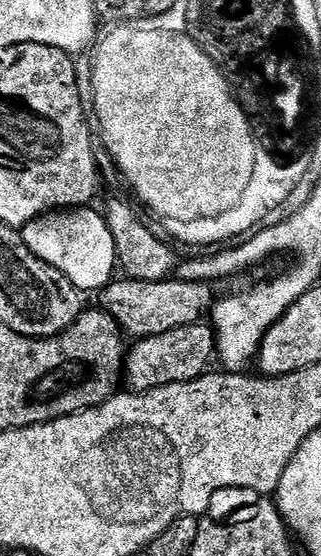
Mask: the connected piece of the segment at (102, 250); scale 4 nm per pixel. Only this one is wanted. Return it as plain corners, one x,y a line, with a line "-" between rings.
81,207
71,211
49,211
34,218
22,230
26,247
30,247
38,259
50,263
50,267
62,271
62,275
66,275
66,279
81,291
103,289
113,280
112,272
118,269
114,235
110,235
107,220
94,210

